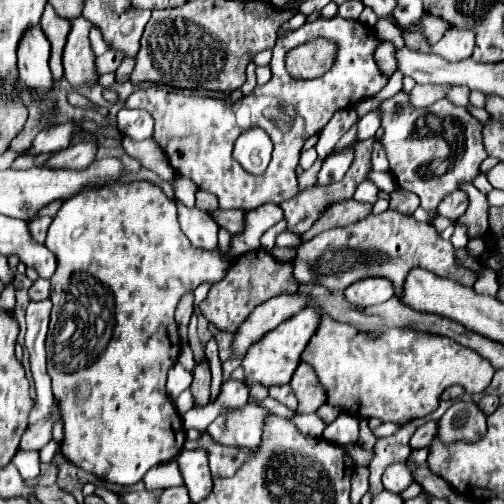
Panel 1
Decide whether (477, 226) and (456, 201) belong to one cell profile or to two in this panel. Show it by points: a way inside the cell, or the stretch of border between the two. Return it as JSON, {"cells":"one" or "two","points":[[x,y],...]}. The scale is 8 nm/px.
{"cells":"two","points":[[457,221],[468,208],[467,193],[458,189]]}

